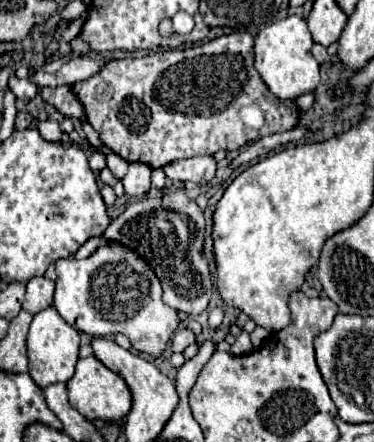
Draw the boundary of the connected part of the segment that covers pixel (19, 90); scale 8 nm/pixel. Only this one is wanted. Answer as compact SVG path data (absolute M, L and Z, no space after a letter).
M10 78L10 82L8 82L8 86L10 86L10 90L16 94L16 98L20 98L22 102L30 102L34 96L36 96L36 88L34 88L34 84L28 80L28 78L24 78L24 80L18 80L18 78Z

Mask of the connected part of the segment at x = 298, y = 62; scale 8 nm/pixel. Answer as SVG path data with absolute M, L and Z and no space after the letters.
M296 14L276 20L258 32L254 42L254 66L272 94L282 100L296 100L320 84L320 72L318 62L312 56L312 44L314 42L310 38L306 20Z

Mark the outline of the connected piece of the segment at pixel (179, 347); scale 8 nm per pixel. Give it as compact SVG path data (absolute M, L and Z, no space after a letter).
M184 328L184 330L178 330L178 332L174 334L172 352L182 352L186 346L194 344L194 340L196 340L196 336L194 336L194 332L192 332L192 330L188 330L188 328Z

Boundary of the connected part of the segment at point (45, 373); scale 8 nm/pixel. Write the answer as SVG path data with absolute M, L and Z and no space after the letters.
M52 306L34 316L26 344L28 344L30 376L40 388L46 388L48 384L56 384L56 382L68 382L74 376L80 336L78 336L78 330L66 324Z

